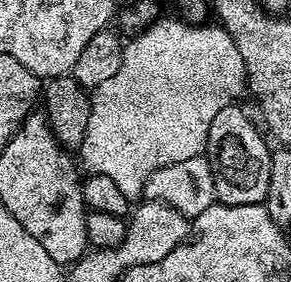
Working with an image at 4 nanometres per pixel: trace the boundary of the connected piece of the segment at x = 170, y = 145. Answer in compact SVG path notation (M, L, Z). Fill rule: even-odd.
M159 16L151 21L137 35L131 36L134 37L131 41L127 40L125 42L120 71L116 71L116 75L112 75L112 79L106 80L105 83L100 83L90 93L88 131L84 135L80 146L80 154L82 153L82 161L80 157L81 168L87 174L99 173L100 175L108 175L108 179L112 179L116 183L116 187L120 187L120 191L124 191L124 195L131 199L138 199L143 196L146 180L156 171L160 171L160 167L168 167L172 163L180 163L184 159L203 156L206 151L208 127L212 127L212 119L216 119L216 115L220 115L220 111L224 111L224 107L235 104L239 100L238 96L241 95L242 89L244 93L244 90L247 88L244 59L240 55L236 43L232 43L232 39L227 35L225 29L214 23L187 23L177 16L175 16L176 18L161 17Z

